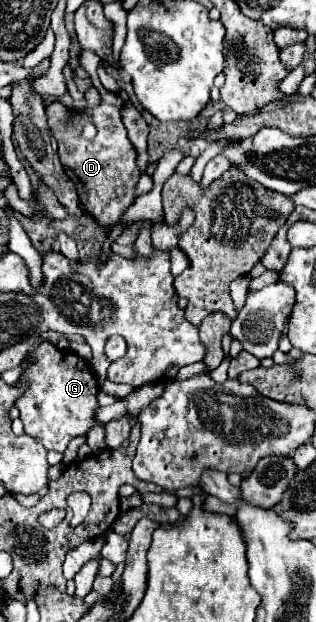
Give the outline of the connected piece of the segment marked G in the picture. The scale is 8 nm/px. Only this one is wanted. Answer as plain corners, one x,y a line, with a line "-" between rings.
42,341
28,357
18,379
18,385
24,387
24,395
16,401
24,431
38,439
48,451
64,453
74,437
86,435
90,427
98,425
94,419
98,411
98,379
88,363
60,351
50,341

